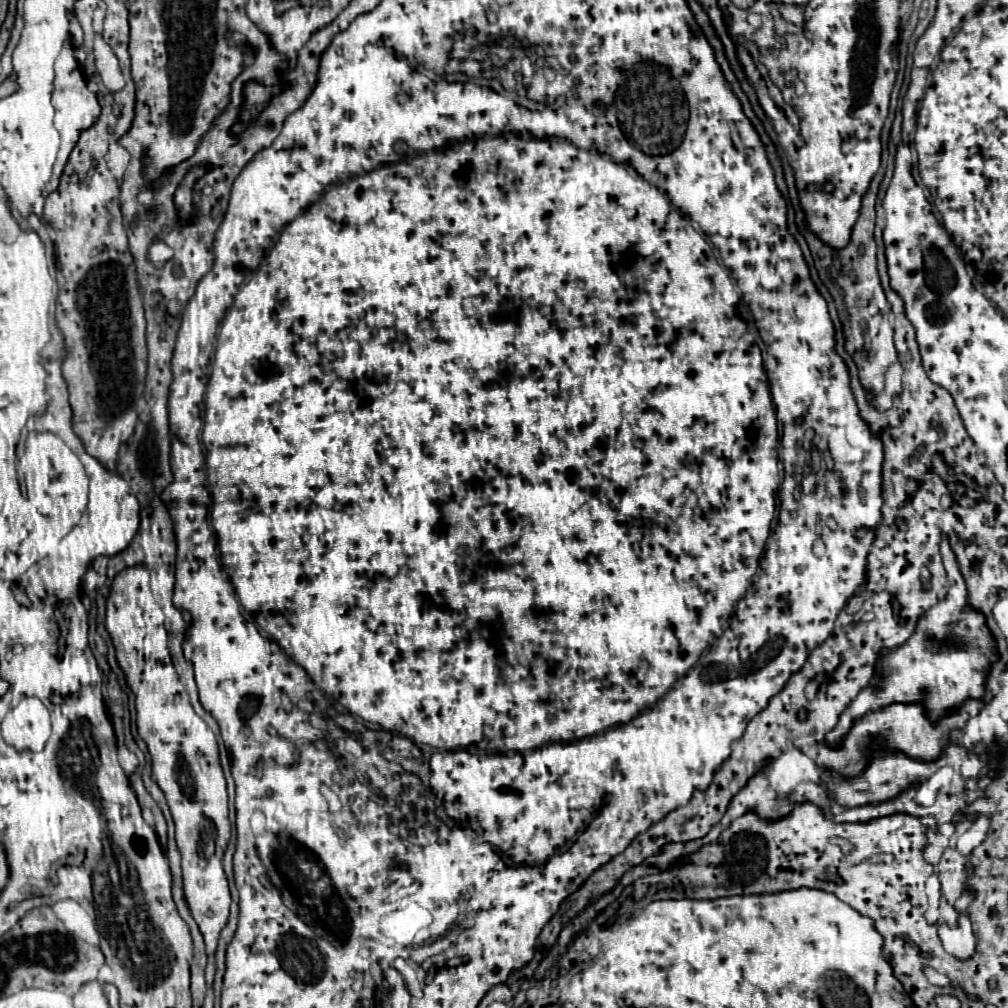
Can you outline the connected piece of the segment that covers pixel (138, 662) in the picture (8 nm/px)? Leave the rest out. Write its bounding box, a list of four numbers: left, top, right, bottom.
[106,566,232,936]

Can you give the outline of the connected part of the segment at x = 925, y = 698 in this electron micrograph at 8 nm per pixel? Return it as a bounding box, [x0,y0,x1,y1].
[826,540,998,744]

